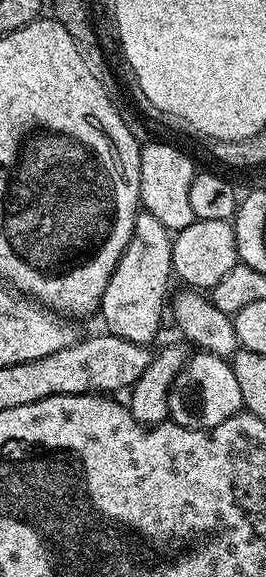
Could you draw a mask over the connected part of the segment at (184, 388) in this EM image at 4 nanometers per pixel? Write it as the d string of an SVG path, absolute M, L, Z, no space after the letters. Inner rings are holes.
M205 351L195 354L174 378L174 386L170 389L169 420L189 429L211 429L242 409L240 386L236 383L234 366L227 358Z

